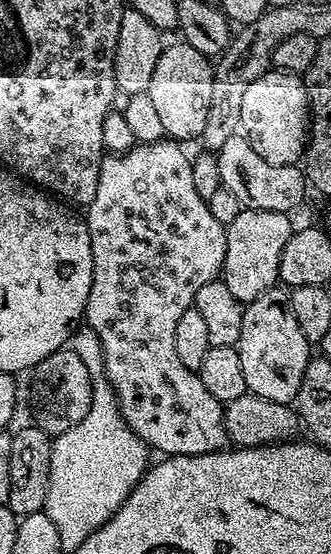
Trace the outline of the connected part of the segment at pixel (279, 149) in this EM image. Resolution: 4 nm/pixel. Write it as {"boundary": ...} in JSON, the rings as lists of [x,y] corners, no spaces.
{"boundary":[[[269,70],[244,94],[241,130],[247,141],[262,159],[273,166],[297,164],[305,154],[309,134],[309,101],[305,80],[295,73]]]}

